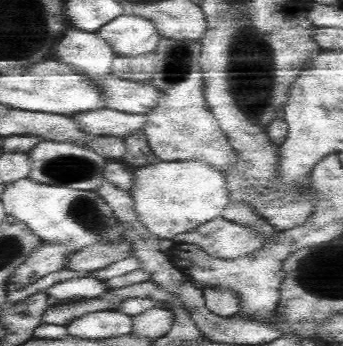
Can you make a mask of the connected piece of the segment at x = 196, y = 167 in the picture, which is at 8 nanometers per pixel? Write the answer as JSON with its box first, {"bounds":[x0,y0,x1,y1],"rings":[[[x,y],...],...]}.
{"bounds":[130,158,230,242],"rings":[[[190,158],[182,162],[156,162],[146,168],[136,168],[134,174],[136,182],[130,196],[134,200],[136,216],[140,224],[160,240],[174,242],[174,238],[222,218],[224,208],[230,204],[226,174],[206,160]]]}

